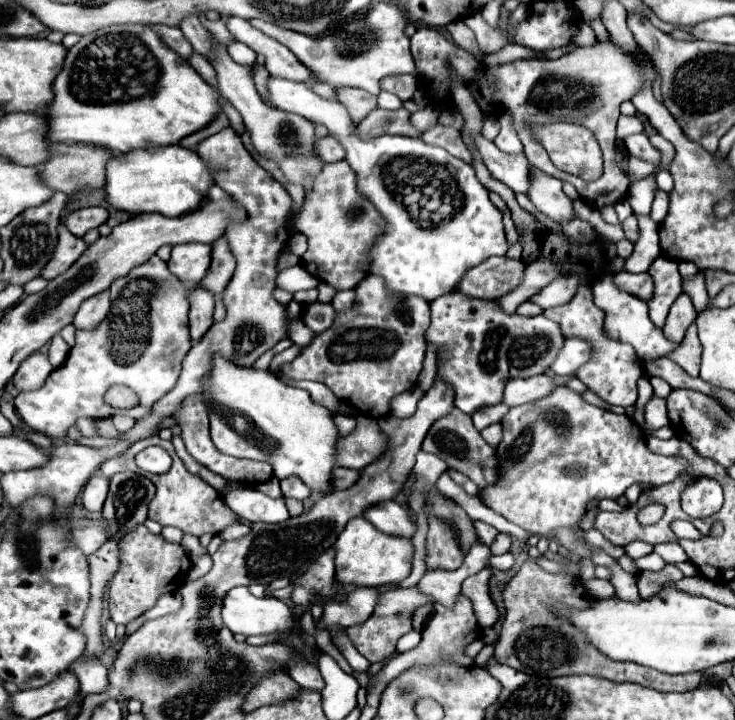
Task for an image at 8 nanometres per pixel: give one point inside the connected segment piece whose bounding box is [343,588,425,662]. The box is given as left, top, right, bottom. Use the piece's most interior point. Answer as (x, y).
(391, 618)

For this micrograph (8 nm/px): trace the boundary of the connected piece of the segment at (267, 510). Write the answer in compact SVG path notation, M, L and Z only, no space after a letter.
M235 488L223 494L231 512L247 522L281 522L289 518L283 498L269 498L255 488Z

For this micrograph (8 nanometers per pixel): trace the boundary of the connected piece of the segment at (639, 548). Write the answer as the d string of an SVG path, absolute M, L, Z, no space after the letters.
M631 542L631 544L625 546L625 550L627 550L627 556L629 558L641 558L645 554L651 554L653 552L653 546L647 544L647 542Z

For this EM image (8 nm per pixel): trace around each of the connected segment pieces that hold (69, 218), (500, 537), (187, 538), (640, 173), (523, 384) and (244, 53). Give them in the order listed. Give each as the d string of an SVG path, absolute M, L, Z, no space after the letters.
M81 208L81 210L73 210L71 214L63 216L63 224L77 238L81 238L89 230L105 224L105 220L107 220L107 210L105 208Z
M499 533L490 546L493 555L501 555L508 552L511 547L511 538L505 533Z
M185 534L181 540L181 546L185 548L187 554L191 556L199 556L199 554L207 554L207 550L199 544L199 538L193 534Z
M629 156L629 164L627 164L627 172L631 174L631 178L645 178L649 174L655 172L655 166L651 166L651 162L643 162L641 158Z
M539 374L539 376L531 376L531 378L513 378L505 386L503 404L519 406L519 404L539 400L539 398L547 396L555 386L557 384L549 374Z
M233 42L229 48L227 48L227 52L231 54L231 58L235 58L235 62L239 62L239 64L243 64L243 66L253 66L255 64L255 52L249 48L249 46L245 46L245 44L241 44L241 42Z

